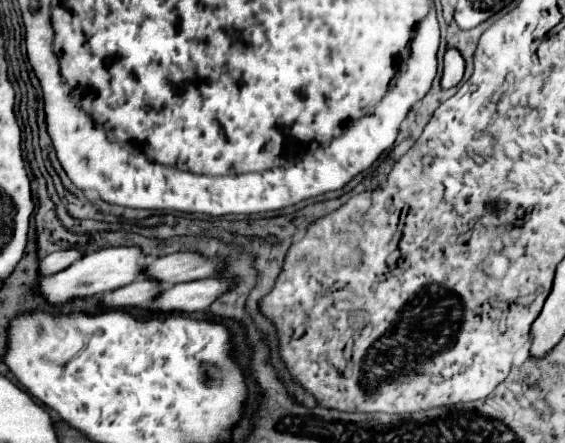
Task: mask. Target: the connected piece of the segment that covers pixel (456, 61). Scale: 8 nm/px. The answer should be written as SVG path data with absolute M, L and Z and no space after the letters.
M447 50L445 52L445 62L443 62L443 76L441 76L441 88L453 88L465 72L465 60L457 50Z

